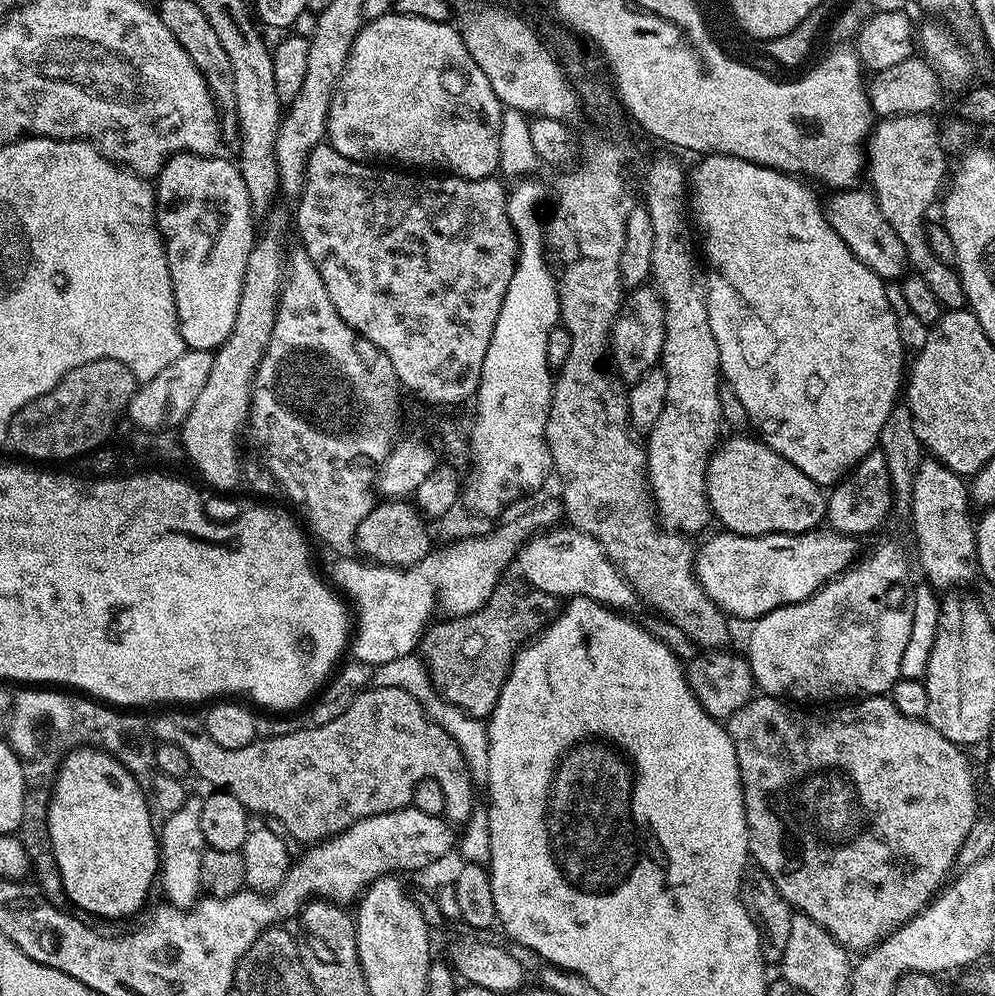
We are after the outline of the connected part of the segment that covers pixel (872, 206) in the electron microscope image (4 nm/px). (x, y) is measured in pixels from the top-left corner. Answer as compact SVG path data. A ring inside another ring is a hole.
M840 190L826 200L826 215L834 234L846 242L846 246L856 255L874 274L878 274L885 282L896 282L905 275L909 267L906 246L902 246L902 238L894 234L890 222L886 222L886 214L878 206L871 191Z

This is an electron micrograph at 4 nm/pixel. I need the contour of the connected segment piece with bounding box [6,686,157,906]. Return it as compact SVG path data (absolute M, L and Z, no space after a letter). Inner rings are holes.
M28 686L25 692L16 692L12 701L12 721L6 733L8 745L13 748L20 758L22 774L24 775L24 805L22 806L22 822L18 829L20 841L24 843L24 849L28 854L30 872L34 877L37 888L43 892L44 897L51 904L63 905L66 893L62 886L62 874L58 870L58 858L54 858L54 846L50 842L50 826L48 825L48 807L52 797L52 786L56 782L56 771L65 756L73 748L91 746L102 748L116 757L130 774L137 777L141 785L148 786L152 783L153 773L156 772L156 745L149 725L144 724L136 716L127 716L127 711L117 710L107 703L101 702L87 694L77 694L72 690L57 690L52 686Z

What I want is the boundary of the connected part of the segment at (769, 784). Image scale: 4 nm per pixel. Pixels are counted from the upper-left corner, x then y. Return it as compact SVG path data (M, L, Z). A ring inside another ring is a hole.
M760 694L742 706L742 710L734 713L727 720L726 727L728 737L734 742L734 754L738 758L748 823L748 851L754 864L772 879L771 887L782 894L784 901L793 910L825 928L849 953L863 954L876 947L913 916L917 916L945 883L944 875L951 868L953 870L959 848L966 841L966 834L978 817L976 780L972 777L972 768L964 757L965 749L961 745L950 742L950 738L942 738L942 734L938 734L938 730L934 730L927 719L906 718L906 714L902 714L887 695L869 696L859 702L841 704L844 705L833 712L807 712L804 709L807 707ZM788 836L793 836L800 843L800 852L788 852Z

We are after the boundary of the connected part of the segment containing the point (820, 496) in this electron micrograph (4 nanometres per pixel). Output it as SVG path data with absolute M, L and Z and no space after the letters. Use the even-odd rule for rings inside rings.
M752 434L729 437L721 439L708 457L706 474L708 504L727 531L765 536L771 532L811 532L825 523L828 501L821 485L806 478L794 462L786 462L763 439Z

